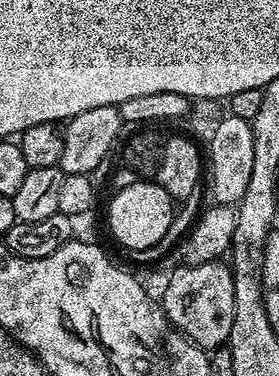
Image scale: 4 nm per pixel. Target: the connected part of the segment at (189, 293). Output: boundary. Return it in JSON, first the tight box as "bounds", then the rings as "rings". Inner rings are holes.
{"bounds":[161,261,234,352],"rings":[[[226,261],[180,265],[180,270],[171,274],[163,290],[161,305],[168,323],[180,334],[200,346],[204,352],[222,347],[228,341],[234,318],[234,276]]]}

